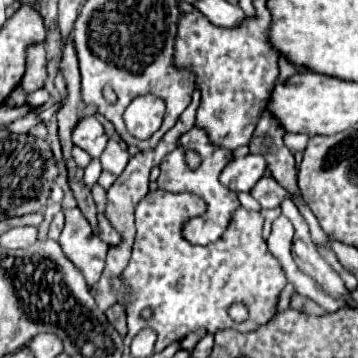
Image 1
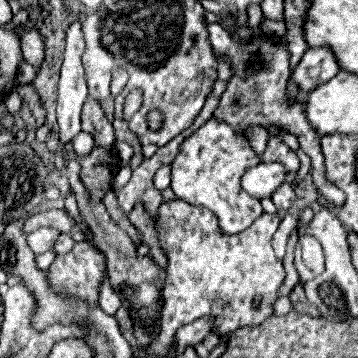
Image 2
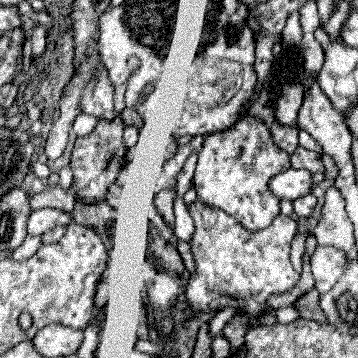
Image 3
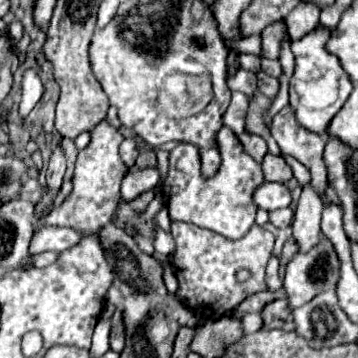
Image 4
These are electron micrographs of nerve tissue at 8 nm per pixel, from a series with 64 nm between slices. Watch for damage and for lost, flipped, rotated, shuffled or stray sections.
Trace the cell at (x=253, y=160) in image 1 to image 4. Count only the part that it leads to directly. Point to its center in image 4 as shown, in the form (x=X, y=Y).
(x=270, y=196)

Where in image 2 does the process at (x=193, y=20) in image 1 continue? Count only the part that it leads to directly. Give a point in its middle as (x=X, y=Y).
(x=255, y=97)

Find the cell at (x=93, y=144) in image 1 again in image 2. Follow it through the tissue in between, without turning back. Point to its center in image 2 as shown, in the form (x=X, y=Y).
(x=94, y=121)

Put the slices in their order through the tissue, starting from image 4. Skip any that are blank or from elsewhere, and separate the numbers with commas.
4, 3, 2, 1

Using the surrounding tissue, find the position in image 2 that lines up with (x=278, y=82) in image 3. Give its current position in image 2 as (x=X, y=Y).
(x=246, y=78)

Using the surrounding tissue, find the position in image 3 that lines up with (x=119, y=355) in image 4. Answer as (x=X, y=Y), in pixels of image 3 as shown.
(x=146, y=342)

